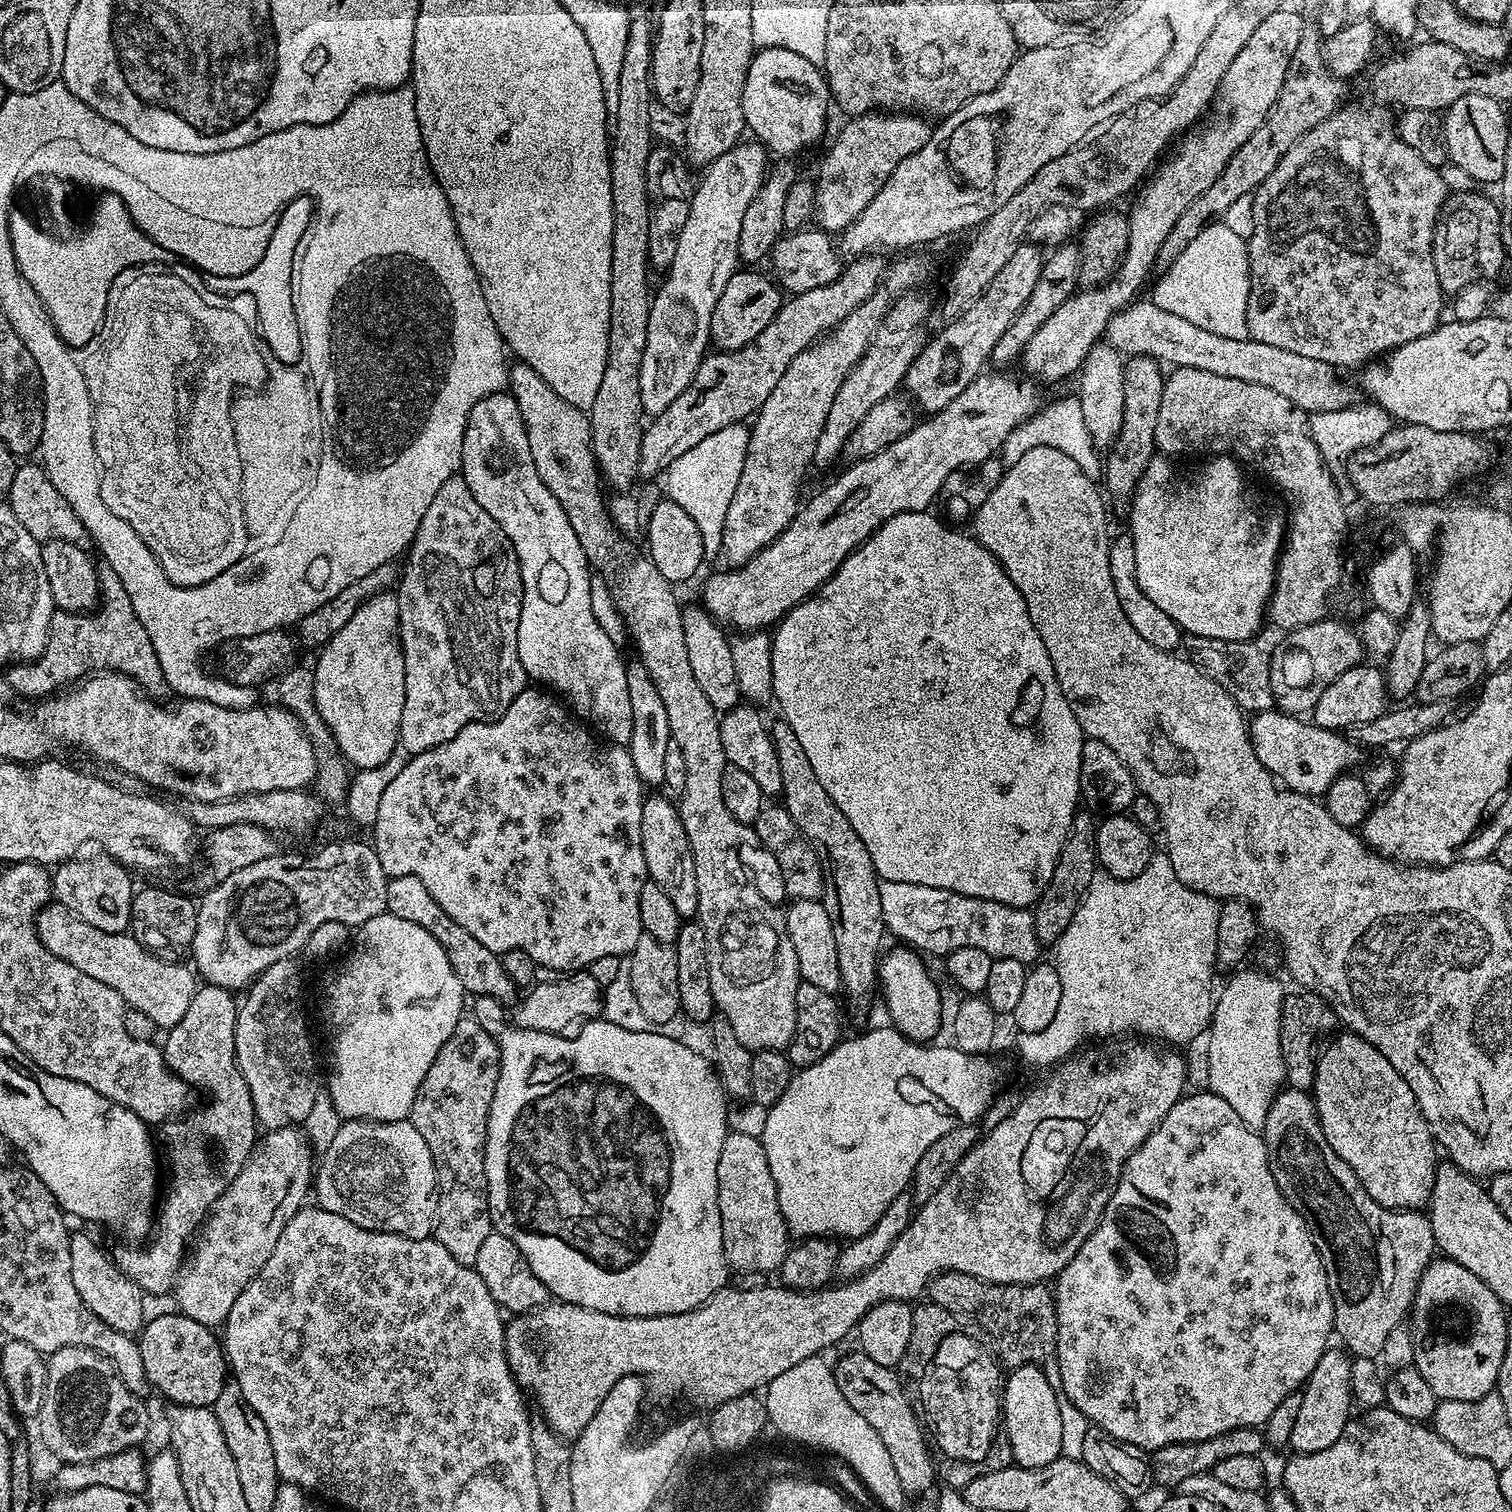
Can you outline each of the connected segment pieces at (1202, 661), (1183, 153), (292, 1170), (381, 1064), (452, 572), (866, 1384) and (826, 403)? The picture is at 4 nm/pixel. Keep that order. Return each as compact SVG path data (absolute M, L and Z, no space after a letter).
M1188 636L1186 648L1193 652L1195 663L1199 664L1218 686L1222 686L1233 696L1245 713L1255 714L1269 711L1273 707L1272 687L1268 685L1266 656L1260 653L1256 642L1222 642L1201 636Z
M1281 6L1274 14L1270 14L1270 18L1266 18L1266 22L1262 22L1262 26L1258 26L1258 30L1254 30L1254 34L1250 34L1250 42L1242 46L1238 58L1234 58L1230 70L1226 70L1226 78L1222 78L1220 90L1216 94L1214 113L1216 112L1220 121L1210 125L1209 128L1202 129L1201 132L1193 131L1187 138L1181 139L1180 149L1172 157L1169 155L1147 177L1146 183L1139 189L1141 192L1136 205L1133 206L1132 212L1127 213L1128 245L1120 268L1105 284L1099 284L1097 288L1076 291L1069 300L1062 302L1062 306L1058 306L1058 310L1054 310L1054 314L1050 314L1050 318L1046 318L1046 322L1042 322L1042 326L1038 326L1034 338L1030 338L1030 342L1024 348L1022 357L1022 365L1024 364L1025 370L1029 372L1025 372L1029 377L1037 381L1045 380L1048 384L1054 383L1055 380L1064 380L1067 376L1075 377L1086 362L1086 354L1090 354L1094 345L1107 333L1108 324L1114 318L1114 314L1127 308L1141 295L1140 287L1147 282L1152 267L1154 269L1157 267L1162 242L1166 242L1166 234L1174 230L1174 222L1182 218L1186 206L1190 206L1190 202L1194 202L1198 194L1205 192L1209 186L1214 186L1218 174L1222 174L1228 159L1240 149L1242 142L1246 142L1246 138L1250 138L1250 134L1254 134L1254 130L1258 130L1258 126L1262 126L1262 122L1266 122L1270 110L1282 94L1282 86L1286 78L1293 71L1292 59L1298 50L1298 42L1304 33L1305 23L1305 17L1302 18L1298 13L1291 12L1287 6Z
M296 1126L265 1131L257 1139L252 1157L242 1166L238 1178L234 1178L234 1182L220 1196L208 1219L199 1229L194 1247L180 1269L174 1285L175 1307L180 1315L194 1318L194 1322L202 1322L202 1326L211 1329L223 1325L234 1302L238 1302L238 1294L242 1294L242 1290L250 1286L258 1270L266 1266L266 1258L274 1254L274 1246L278 1246L278 1238L282 1238L286 1222L290 1222L290 1218L294 1218L294 1214L305 1207L307 1200L304 1199L310 1196L313 1184L314 1151L304 1132Z
M387 911L359 925L357 932L351 945L353 960L341 966L328 988L332 1077L327 1077L326 1089L344 1120L408 1120L426 1070L465 1015L466 993L446 958L446 950L422 926L394 918Z
M459 474L451 476L449 480L442 482L442 490L434 494L434 502L430 502L430 510L426 510L411 544L406 549L395 593L400 611L400 645L404 651L404 673L406 674L406 706L402 706L398 744L405 753L415 754L430 750L434 746L442 746L442 742L454 738L458 730L462 730L468 724L496 719L508 709L510 702L514 702L514 698L518 698L518 694L524 692L529 678L522 666L522 658L518 658L518 622L522 614L522 594L524 593L518 554L510 538L506 538L506 530L502 530L502 526L498 526L498 522L494 522L494 518L490 518L490 514L486 514L482 506L478 506L463 476Z
M853 1350L849 1356L835 1361L834 1371L846 1402L850 1402L850 1406L854 1406L854 1410L858 1410L862 1418L870 1422L870 1426L874 1426L874 1434L882 1438L882 1446L886 1446L890 1462L894 1462L898 1482L902 1482L905 1493L926 1491L936 1480L936 1468L932 1465L931 1454L928 1453L929 1441L926 1439L925 1429L924 1432L920 1429L921 1417L918 1412L916 1417L916 1412L900 1385L901 1377L893 1369L878 1366L874 1358L859 1350Z
M873 298L862 302L862 306L858 306L858 310L849 314L842 323L821 336L817 343L802 350L794 358L794 362L786 366L786 374L778 378L778 386L770 390L770 398L766 398L766 402L756 413L756 425L751 425L748 434L746 462L742 466L742 476L738 478L738 490L734 490L734 498L730 498L730 510L726 510L726 526L722 530L722 556L723 559L729 560L729 565L745 564L755 552L770 546L770 542L777 540L796 516L796 483L803 478L808 463L811 465L815 461L818 438L822 434L822 426L826 426L826 414L830 414L834 394L838 394L842 382L862 358L880 320L888 313L889 301L880 299Z

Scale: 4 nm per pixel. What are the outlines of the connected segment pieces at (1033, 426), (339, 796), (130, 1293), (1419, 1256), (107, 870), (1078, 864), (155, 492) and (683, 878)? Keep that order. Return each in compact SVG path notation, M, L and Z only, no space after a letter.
M1077 397L1062 398L1041 407L1030 419L1024 420L1014 431L1010 433L1001 448L1001 455L1005 463L1018 462L1023 454L1034 449L1036 446L1050 446L1051 449L1062 451L1062 454L1074 458L1083 473L1091 480L1099 481L1103 477L1103 459L1099 458L1098 446L1093 442L1086 426L1085 414Z
M299 664L285 669L277 679L279 703L281 707L288 712L294 713L299 723L302 725L304 732L308 736L315 750L316 758L316 778L314 781L315 793L323 800L330 802L343 803L348 792L350 781L350 772L347 765L340 755L336 745L333 742L332 732L322 722L321 715L318 714L316 703L314 702L314 680L313 674L309 667L302 667Z
M87 1231L76 1232L69 1235L70 1242L70 1278L74 1278L74 1290L78 1290L78 1298L94 1313L106 1326L119 1332L129 1334L139 1333L146 1323L144 1316L144 1300L146 1293L129 1280L119 1268L116 1267L113 1257L107 1256L96 1245Z
M1288 1086L1276 1093L1262 1135L1278 1190L1282 1190L1294 1210L1304 1216L1318 1246L1334 1302L1334 1332L1338 1340L1340 1336L1339 1343L1353 1357L1379 1357L1390 1332L1405 1323L1422 1274L1437 1255L1431 1219L1420 1210L1384 1208L1366 1194L1354 1170L1350 1170L1350 1166L1334 1154L1330 1142L1326 1142L1326 1134L1322 1134L1320 1119L1316 1116L1316 1105L1305 1089Z
M107 854L99 855L93 860L73 858L55 865L51 873L52 895L55 903L66 906L82 922L90 922L90 926L103 932L127 933L132 922L134 895L129 869Z
M1077 811L1072 820L1071 830L1068 832L1067 840L1063 844L1062 854L1059 855L1055 864L1054 875L1046 886L1046 890L1037 900L1032 913L1035 918L1035 933L1041 945L1055 945L1061 937L1063 930L1070 926L1070 921L1074 918L1090 882L1098 871L1096 829L1097 823L1089 811Z
M124 262L121 271L110 277L110 285L106 290L106 310L102 310L101 319L95 324L94 343L87 349L88 357L83 357L82 367L86 386L90 390L92 417L94 418L94 446L100 463L100 493L102 502L122 522L126 522L136 531L138 538L146 542L146 546L158 558L166 578L171 584L180 588L197 588L211 580L219 581L233 566L245 559L244 551L248 548L250 530L244 521L242 506L242 462L238 458L238 446L234 442L234 426L232 425L232 402L237 391L236 384L243 380L267 381L270 368L262 366L258 346L268 345L268 337L263 325L258 323L258 308L250 310L248 320L240 320L240 313L231 310L238 302L254 301L251 290L215 288L212 276L203 272L158 274L156 272L132 272L133 265Z
M648 794L644 797L642 854L646 858L648 880L670 898L681 918L692 918L698 913L698 874L694 874L694 854L690 850L686 826L682 826L679 807L667 795L664 796Z

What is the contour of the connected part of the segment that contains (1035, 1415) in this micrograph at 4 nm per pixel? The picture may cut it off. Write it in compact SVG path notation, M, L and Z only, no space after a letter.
M1039 1364L1013 1368L1002 1384L1002 1432L1008 1435L1008 1448L1017 1465L1022 1468L1041 1468L1061 1459L1062 1417L1054 1386L1046 1382L1046 1374Z

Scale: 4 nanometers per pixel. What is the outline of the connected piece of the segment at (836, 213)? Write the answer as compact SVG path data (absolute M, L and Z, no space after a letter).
M899 110L869 112L867 116L849 119L847 123L848 125L837 134L836 141L829 146L828 153L825 154L824 161L820 164L820 177L815 177L814 180L816 185L814 220L815 223L820 223L817 225L829 234L839 234L849 228L858 218L858 214L862 214L862 210L870 206L874 194L878 194L886 178L894 174L898 162L922 150L922 146L926 146L926 142L931 138L933 130L933 125L923 115L909 114Z

